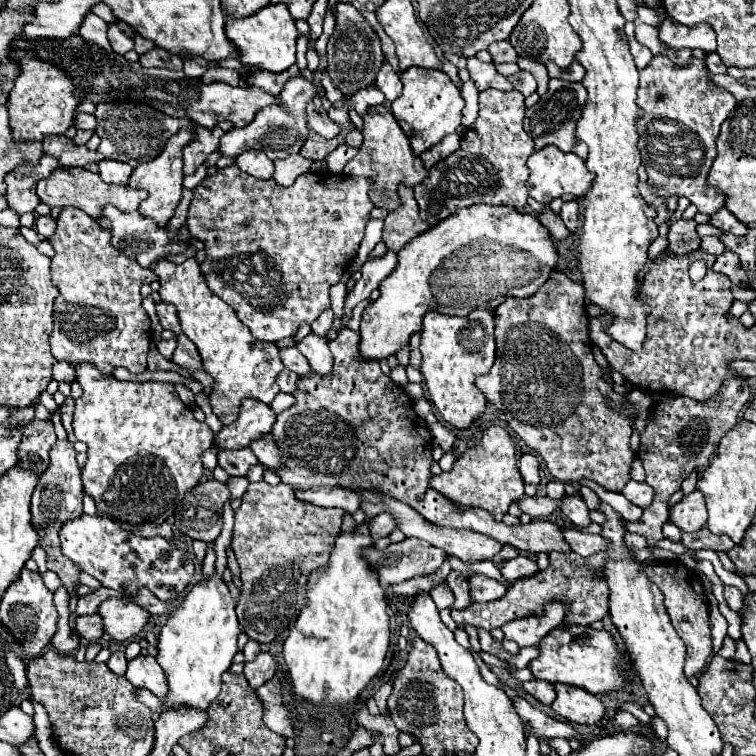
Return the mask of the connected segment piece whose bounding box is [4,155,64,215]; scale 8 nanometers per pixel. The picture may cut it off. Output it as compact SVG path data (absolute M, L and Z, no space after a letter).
M42 155L38 163L24 163L16 169L12 169L6 175L6 195L8 195L8 205L18 213L34 213L34 209L40 203L40 197L36 197L36 181L42 177L48 177L50 171L60 169L60 161L52 155Z

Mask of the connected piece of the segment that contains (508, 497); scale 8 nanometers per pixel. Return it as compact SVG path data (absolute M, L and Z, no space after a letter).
M500 425L488 427L482 435L480 445L476 449L468 449L468 453L456 459L450 473L432 477L432 487L458 505L482 507L490 511L496 521L502 521L502 517L508 513L508 507L524 495L524 481L520 479L516 465L516 447L508 431Z

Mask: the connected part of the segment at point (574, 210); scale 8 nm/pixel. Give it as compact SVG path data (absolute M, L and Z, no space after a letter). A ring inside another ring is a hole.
M568 201L562 205L562 211L560 211L560 217L564 221L564 225L574 233L576 231L576 225L578 225L578 203L576 201Z

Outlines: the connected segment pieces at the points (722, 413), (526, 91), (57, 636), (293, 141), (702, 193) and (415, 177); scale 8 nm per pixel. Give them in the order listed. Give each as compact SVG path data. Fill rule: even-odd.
M732 379L726 381L720 387L720 393L708 401L696 401L690 397L664 397L654 405L652 417L640 435L640 447L636 451L636 457L646 469L646 483L654 489L654 503L644 509L636 523L626 525L630 533L638 533L646 539L648 549L654 549L656 541L664 539L662 525L668 521L668 499L680 489L690 471L696 469L700 473L708 465L722 435L736 425L738 413L748 403L748 399L748 383L744 379Z
M518 71L516 75L510 75L508 79L514 85L514 89L520 91L524 97L528 97L528 95L532 95L536 91L536 79L528 71Z
M58 623L58 629L52 637L52 647L62 655L72 655L80 647L80 635L68 623Z
M302 75L290 79L284 87L284 91L280 93L282 99L282 107L280 105L268 105L262 111L256 113L256 117L252 119L252 123L248 123L242 129L230 129L228 133L222 135L218 151L224 157L232 157L236 159L240 153L248 151L248 149L258 149L264 151L270 159L280 159L280 157L288 157L292 153L300 153L306 137L308 137L308 125L306 125L306 103L310 99L314 99L314 87L312 83L308 83Z
M656 55L652 63L640 71L638 107L644 111L642 119L638 121L638 147L642 153L642 163L648 169L648 181L654 185L656 195L688 197L700 213L718 213L726 205L728 197L726 193L710 187L706 177L712 161L716 159L716 137L720 133L720 125L736 107L732 93L716 87L710 81L706 63L702 59L692 57L688 65L676 67L668 57ZM656 121L674 125L674 129L668 131L668 137L660 135L664 127L658 127Z
M384 105L372 107L364 115L364 143L358 155L350 163L346 163L342 173L348 177L368 177L372 181L370 197L374 207L386 209L388 213L400 207L400 197L398 197L400 185L416 187L420 181L428 177L428 169L422 165L422 159L412 153L408 145L408 137L396 123L394 115Z

